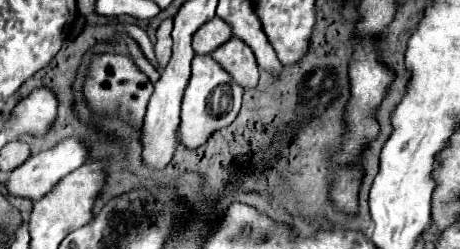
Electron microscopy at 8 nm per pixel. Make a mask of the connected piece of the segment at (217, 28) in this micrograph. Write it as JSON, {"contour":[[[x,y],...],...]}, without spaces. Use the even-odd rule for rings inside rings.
{"contour":[[[215,16],[193,34],[193,50],[195,54],[211,54],[219,46],[223,46],[231,36],[231,26],[219,16]]]}

